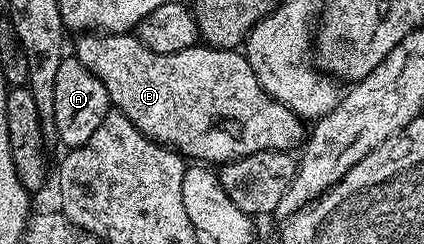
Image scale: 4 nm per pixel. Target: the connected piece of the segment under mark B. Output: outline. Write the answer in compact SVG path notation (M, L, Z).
M84 32L76 42L74 57L106 88L112 106L121 110L147 138L179 150L185 159L200 164L223 164L263 150L291 151L306 138L306 126L290 108L278 104L258 84L258 78L239 49L219 50L197 44L182 52L156 52L142 44L135 33Z

